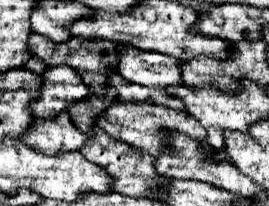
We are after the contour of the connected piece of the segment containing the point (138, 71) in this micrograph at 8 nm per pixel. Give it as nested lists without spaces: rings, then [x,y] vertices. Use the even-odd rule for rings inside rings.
[[[118,46],[116,72],[128,82],[142,86],[172,86],[180,84],[178,60],[160,52],[140,52],[138,48]]]

